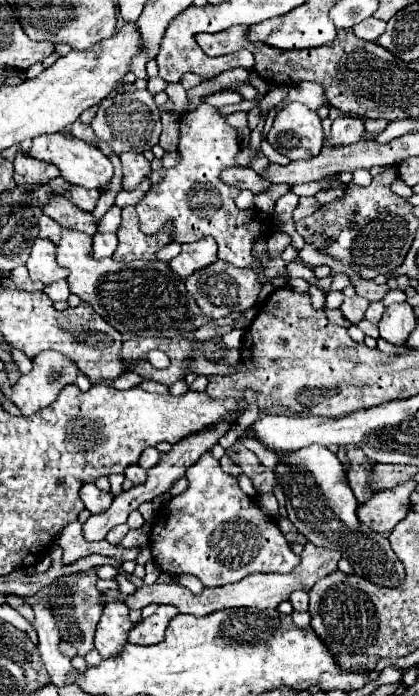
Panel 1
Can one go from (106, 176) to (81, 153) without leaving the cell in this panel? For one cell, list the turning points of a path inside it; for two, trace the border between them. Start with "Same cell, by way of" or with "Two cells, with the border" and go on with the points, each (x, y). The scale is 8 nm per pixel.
Same cell, by way of (85, 174), (86, 161)

